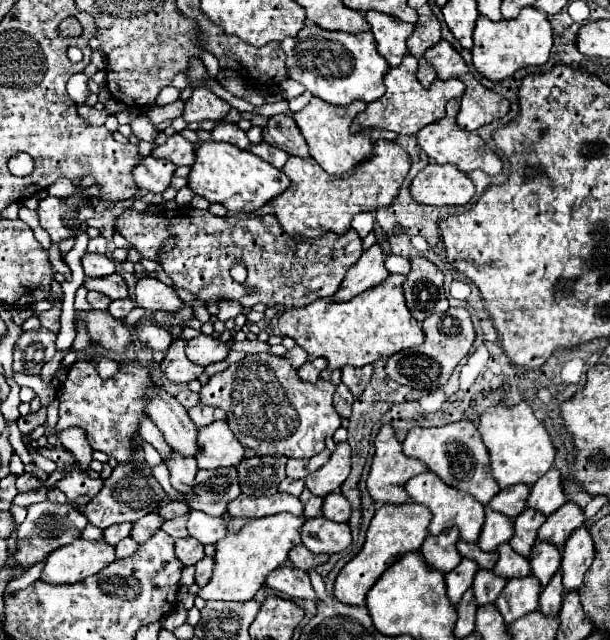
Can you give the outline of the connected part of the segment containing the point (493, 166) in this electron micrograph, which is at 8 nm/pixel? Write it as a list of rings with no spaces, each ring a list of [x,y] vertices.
[[[451,100],[447,102],[447,114],[445,118],[441,118],[439,122],[433,122],[429,126],[425,126],[423,130],[419,130],[417,134],[417,142],[419,146],[425,150],[425,154],[429,158],[433,158],[437,164],[453,164],[457,166],[461,172],[469,174],[473,170],[483,170],[487,174],[499,174],[501,172],[501,160],[499,156],[487,148],[487,144],[483,142],[483,138],[479,134],[473,134],[473,132],[465,132],[457,126],[457,112],[459,112],[459,100]]]

